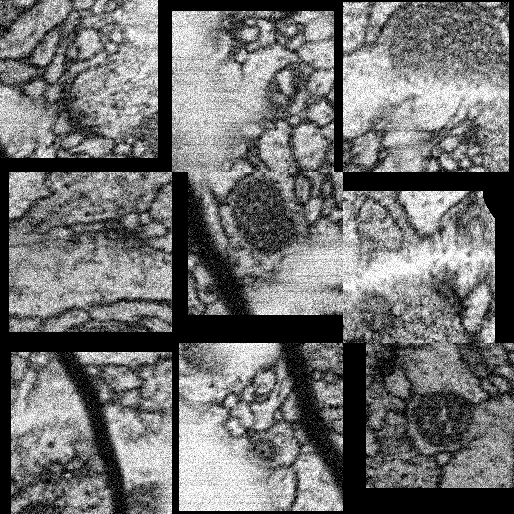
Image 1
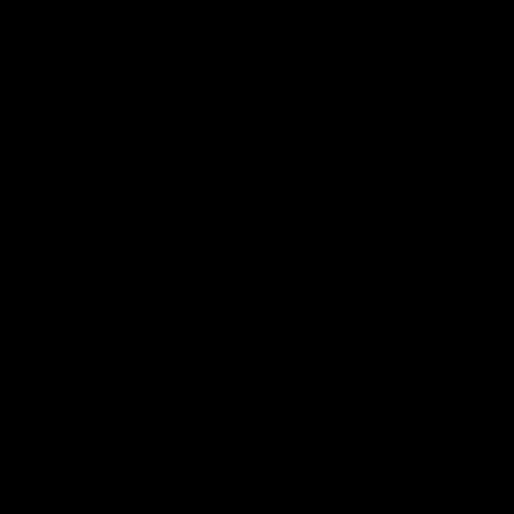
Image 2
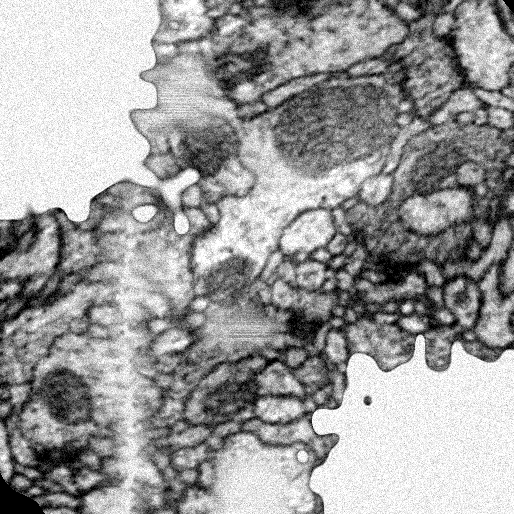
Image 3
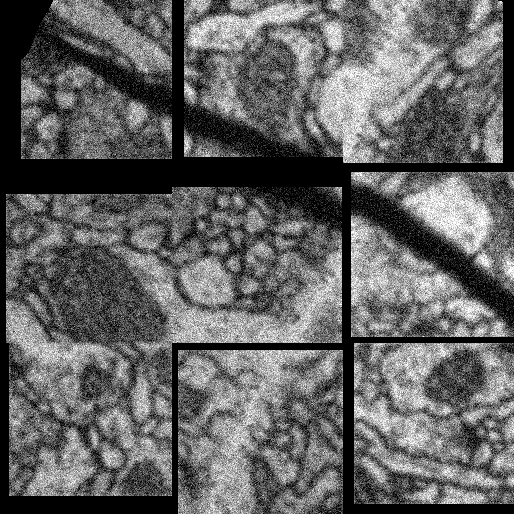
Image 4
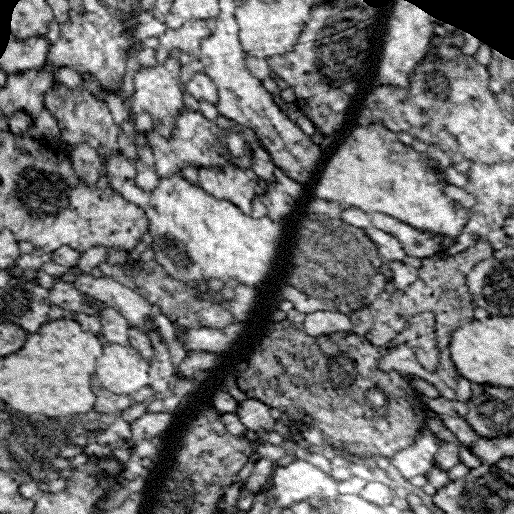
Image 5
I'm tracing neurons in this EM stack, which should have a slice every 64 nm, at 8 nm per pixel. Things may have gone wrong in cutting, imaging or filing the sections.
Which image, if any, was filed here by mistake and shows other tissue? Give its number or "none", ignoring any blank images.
none

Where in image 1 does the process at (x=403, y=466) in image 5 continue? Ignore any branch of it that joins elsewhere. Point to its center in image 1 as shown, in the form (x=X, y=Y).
(x=474, y=309)

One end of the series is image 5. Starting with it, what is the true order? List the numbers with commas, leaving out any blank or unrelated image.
5, 1, 4, 3

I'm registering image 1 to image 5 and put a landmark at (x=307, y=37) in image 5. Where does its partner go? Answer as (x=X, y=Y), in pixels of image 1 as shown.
(x=230, y=226)

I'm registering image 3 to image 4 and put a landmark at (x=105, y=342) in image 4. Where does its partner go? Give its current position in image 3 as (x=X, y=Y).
(x=301, y=116)

